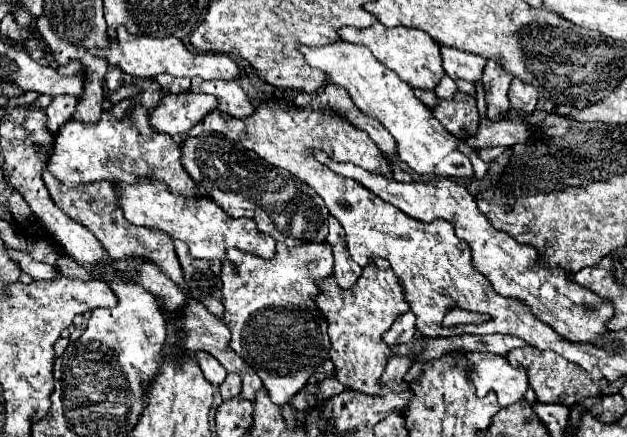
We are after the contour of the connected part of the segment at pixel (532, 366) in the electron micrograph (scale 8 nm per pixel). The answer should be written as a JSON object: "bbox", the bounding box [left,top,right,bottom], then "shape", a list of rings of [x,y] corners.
{"bbox":[506,346,602,406],"shape":[[[524,346],[524,348],[514,348],[514,350],[510,350],[506,358],[510,360],[512,366],[524,366],[524,368],[526,368],[530,386],[534,388],[538,402],[574,406],[574,404],[580,402],[582,398],[600,396],[602,386],[596,384],[594,376],[592,376],[590,372],[578,368],[574,362],[562,358],[562,356],[556,354],[556,352],[540,352],[540,350],[534,350],[534,346]]]}

